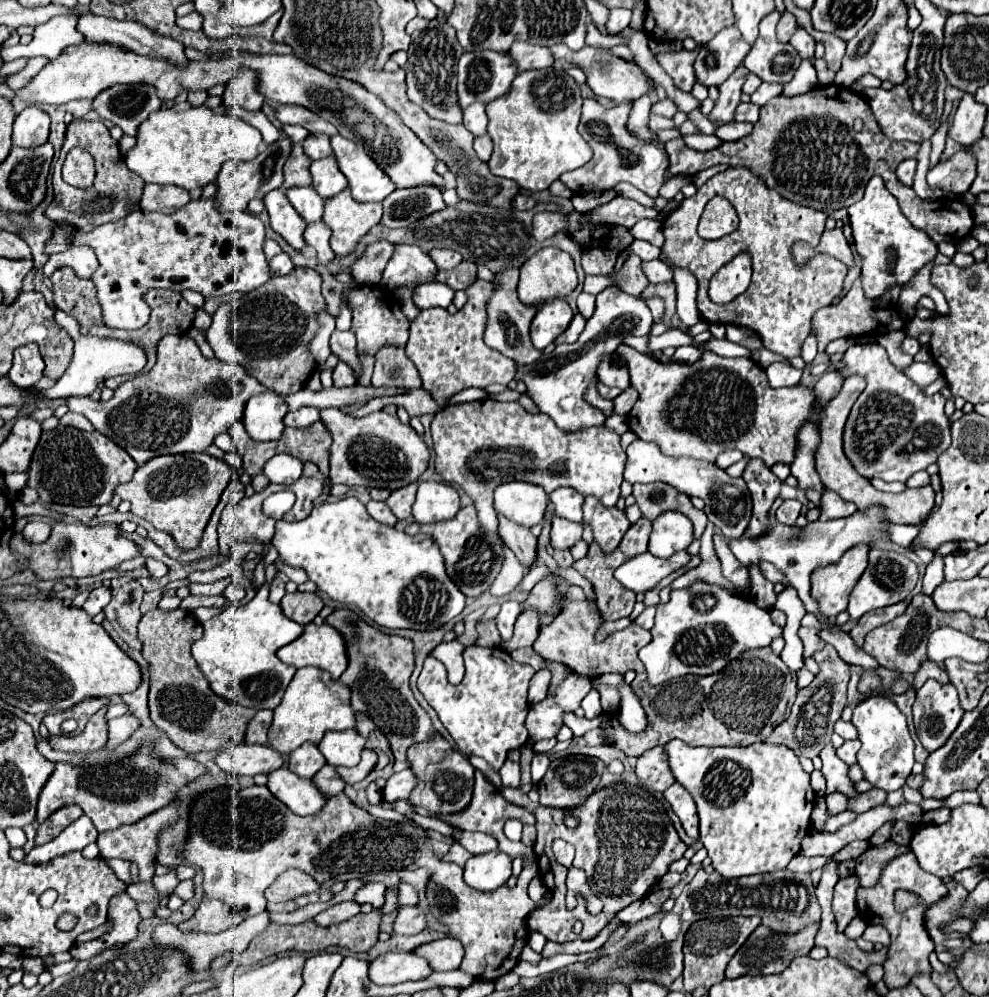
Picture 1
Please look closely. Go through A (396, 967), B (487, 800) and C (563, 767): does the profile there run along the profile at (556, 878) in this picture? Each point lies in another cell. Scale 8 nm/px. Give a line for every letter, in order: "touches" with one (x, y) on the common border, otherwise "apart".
A: apart
B: touches (517, 804)
C: touches (567, 809)

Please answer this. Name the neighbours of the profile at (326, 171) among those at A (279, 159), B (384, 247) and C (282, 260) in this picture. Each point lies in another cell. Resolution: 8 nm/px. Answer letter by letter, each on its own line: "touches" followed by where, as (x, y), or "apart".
A: apart
B: apart
C: apart

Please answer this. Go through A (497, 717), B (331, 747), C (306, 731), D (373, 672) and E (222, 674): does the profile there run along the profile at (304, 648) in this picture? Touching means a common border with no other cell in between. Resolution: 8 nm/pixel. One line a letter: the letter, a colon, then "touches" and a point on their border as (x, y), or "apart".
A: apart
B: apart
C: touches (317, 668)
D: touches (344, 646)
E: touches (283, 646)

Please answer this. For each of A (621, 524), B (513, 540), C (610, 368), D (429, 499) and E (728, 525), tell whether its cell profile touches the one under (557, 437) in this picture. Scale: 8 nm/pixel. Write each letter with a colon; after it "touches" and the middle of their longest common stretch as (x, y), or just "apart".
A: touches (599, 501)
B: touches (498, 525)
C: apart
D: touches (452, 485)
E: touches (625, 465)

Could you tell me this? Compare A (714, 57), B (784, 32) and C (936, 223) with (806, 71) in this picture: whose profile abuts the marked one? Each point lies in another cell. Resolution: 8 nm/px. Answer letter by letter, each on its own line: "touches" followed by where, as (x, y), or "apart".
A: apart
B: apart
C: touches (799, 94)

